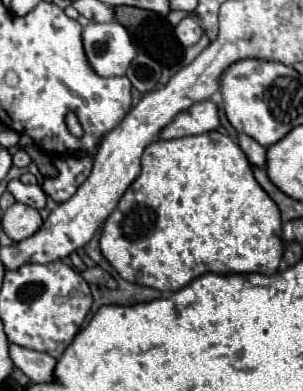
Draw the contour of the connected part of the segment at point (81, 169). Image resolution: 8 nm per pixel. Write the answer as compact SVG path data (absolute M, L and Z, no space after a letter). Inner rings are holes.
M64 156L64 158L56 158L54 166L58 170L58 176L44 180L42 188L48 196L52 196L60 204L60 202L66 202L78 190L78 186L88 178L92 170L92 158Z

